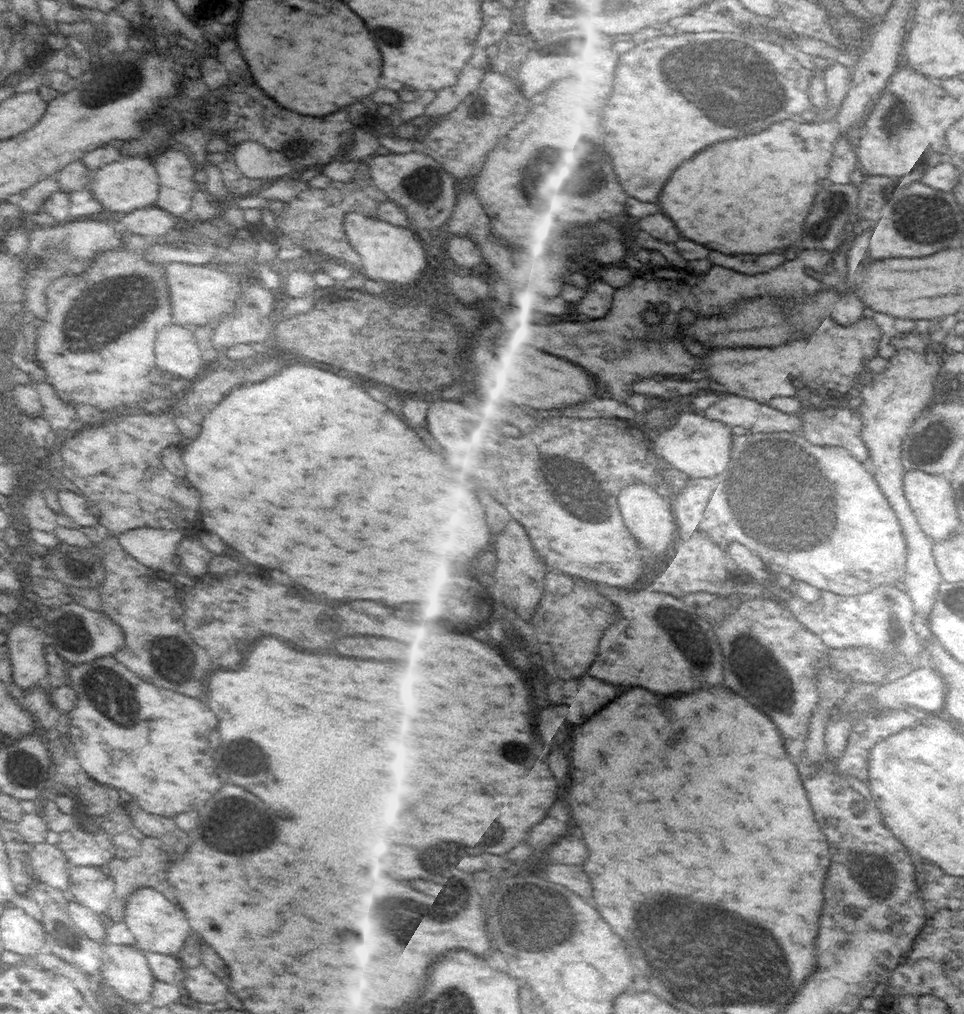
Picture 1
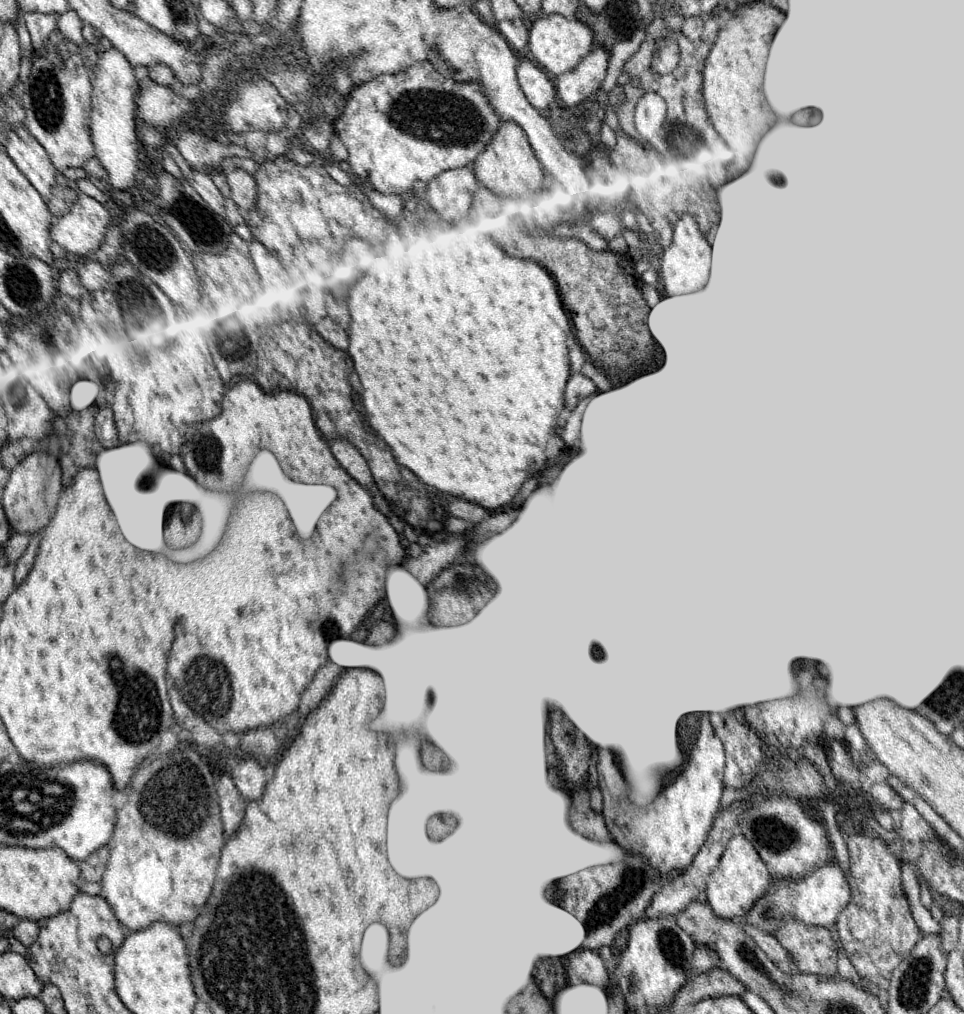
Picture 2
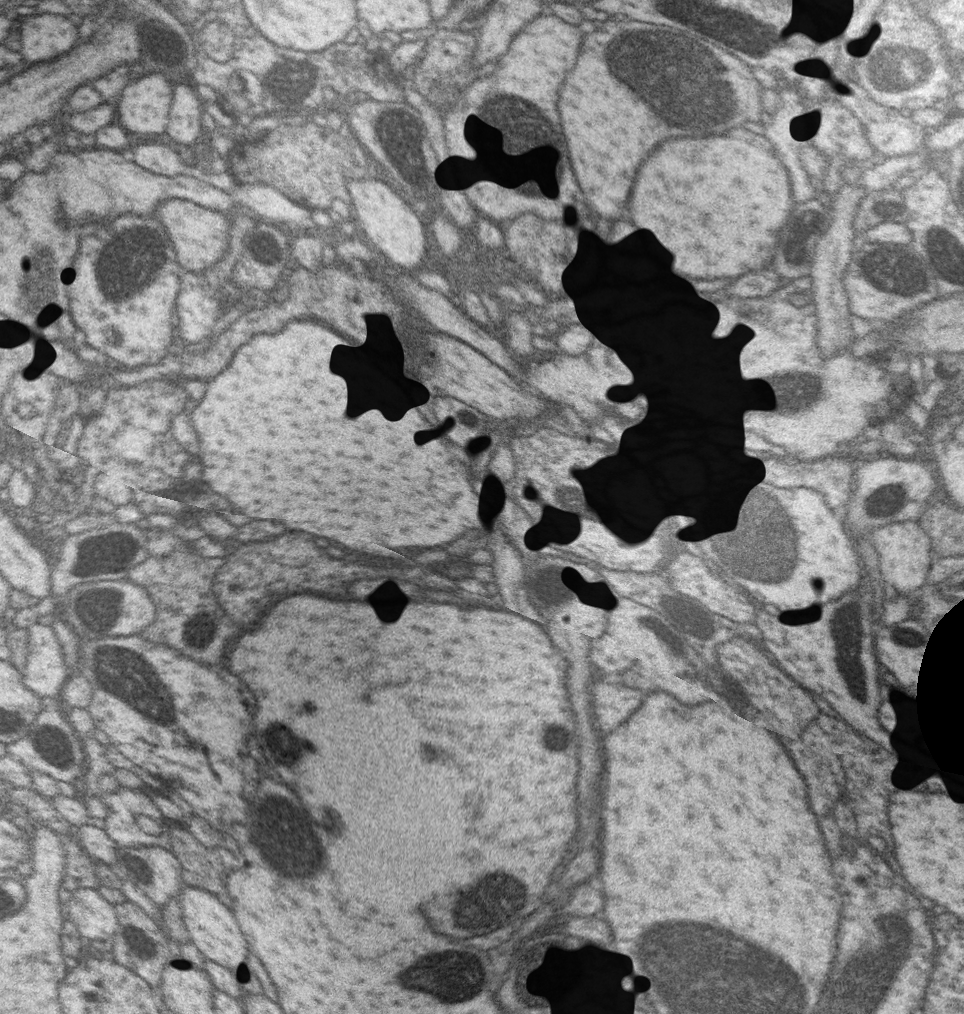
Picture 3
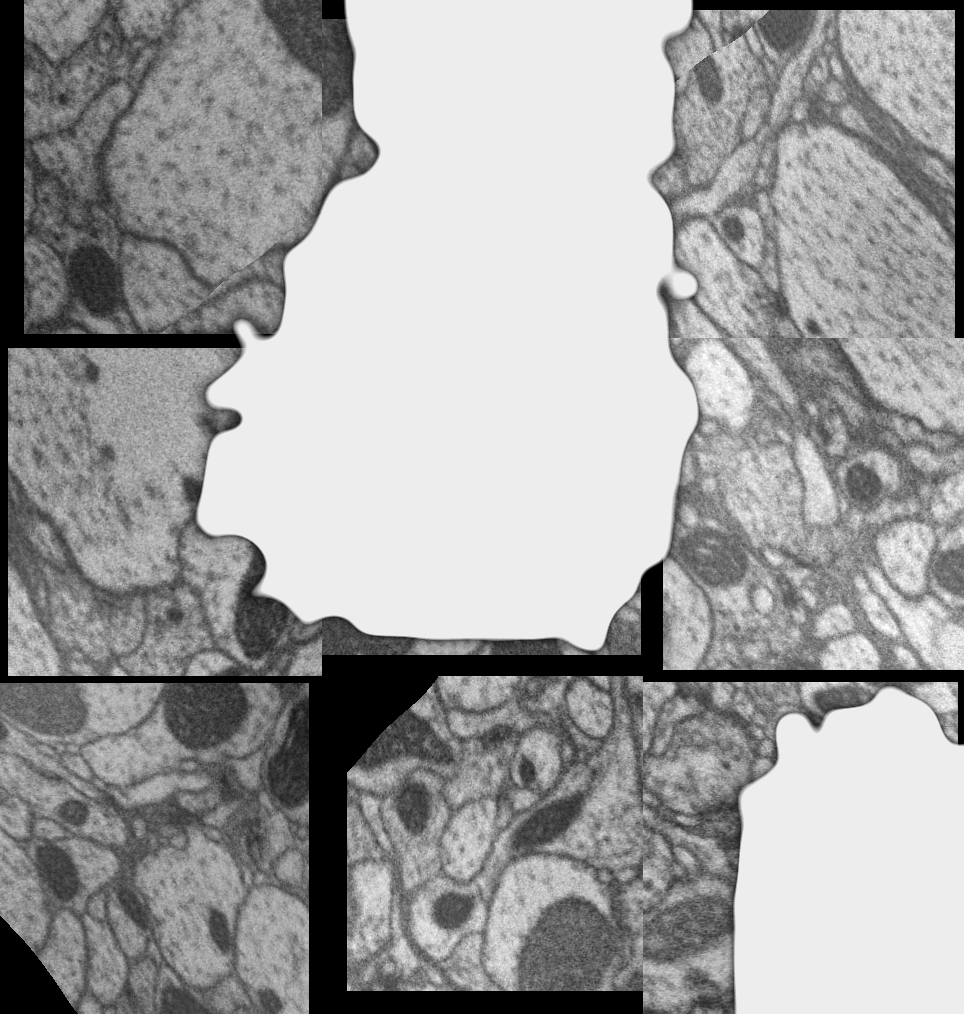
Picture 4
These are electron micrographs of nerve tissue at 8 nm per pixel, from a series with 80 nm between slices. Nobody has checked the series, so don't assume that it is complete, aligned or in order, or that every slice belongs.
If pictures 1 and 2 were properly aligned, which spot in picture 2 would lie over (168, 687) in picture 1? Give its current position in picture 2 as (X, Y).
(210, 354)

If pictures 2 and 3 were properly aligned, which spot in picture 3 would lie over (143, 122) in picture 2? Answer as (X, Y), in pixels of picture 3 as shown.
(24, 520)

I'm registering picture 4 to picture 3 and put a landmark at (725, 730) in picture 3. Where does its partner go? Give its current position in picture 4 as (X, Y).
(161, 206)

